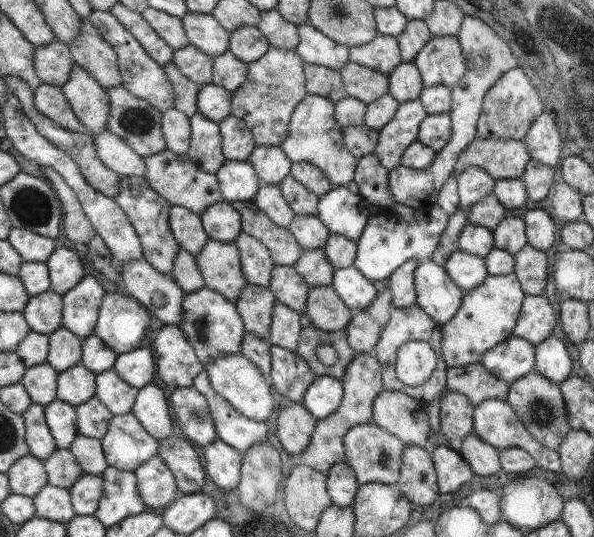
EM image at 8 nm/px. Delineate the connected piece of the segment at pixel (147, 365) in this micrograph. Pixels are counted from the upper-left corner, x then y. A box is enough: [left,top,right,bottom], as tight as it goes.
[113,349,158,389]

